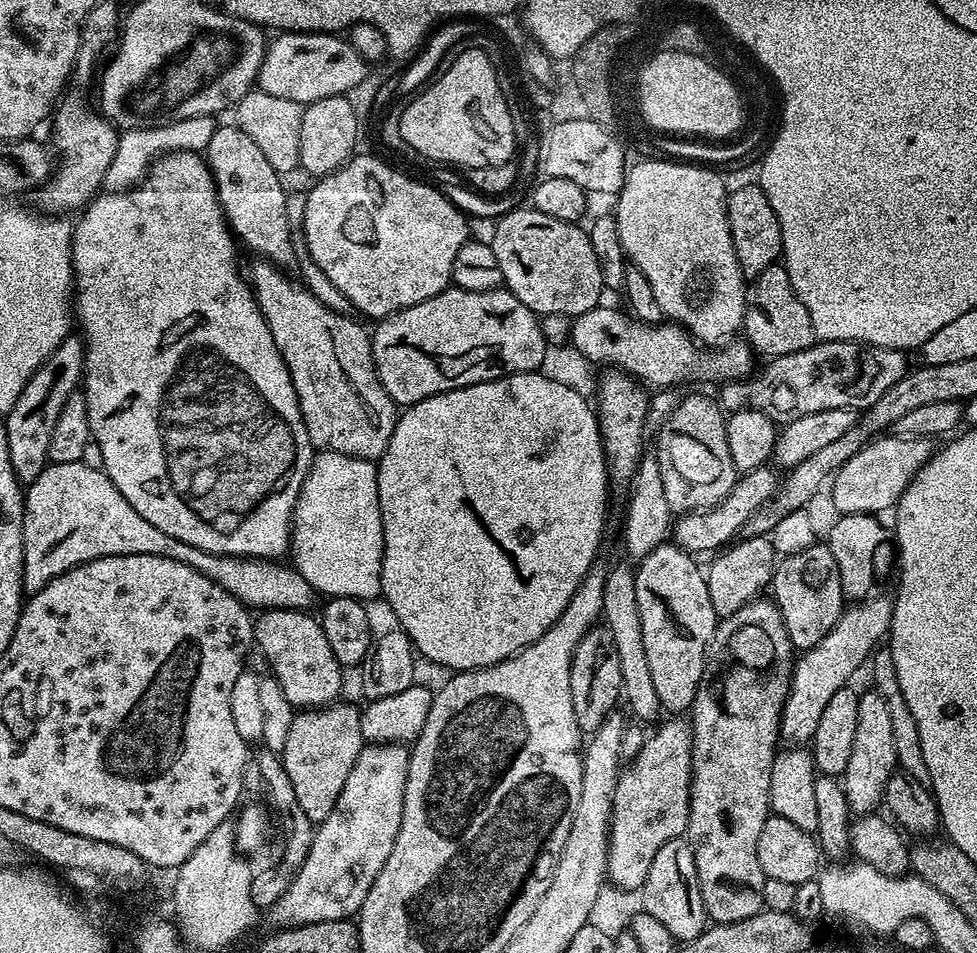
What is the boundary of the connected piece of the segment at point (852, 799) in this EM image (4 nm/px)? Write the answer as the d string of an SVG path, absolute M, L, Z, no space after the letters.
M875 690L867 691L859 693L854 750L850 750L850 762L846 762L846 770L842 777L846 802L856 814L872 814L881 807L886 782L890 782L898 768L894 750L894 730L890 722L890 710L886 707L886 698L882 698L882 694Z

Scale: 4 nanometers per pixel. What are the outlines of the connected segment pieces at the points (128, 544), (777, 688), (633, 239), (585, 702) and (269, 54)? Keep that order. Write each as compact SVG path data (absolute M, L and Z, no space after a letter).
M81 460L74 462L62 462L61 464L49 463L48 467L42 470L42 474L38 474L38 478L34 478L34 482L27 485L24 492L24 591L31 594L42 590L42 586L46 586L54 578L58 578L62 574L66 574L66 570L77 568L79 564L85 564L91 560L98 558L106 558L107 556L129 556L130 554L150 554L158 558L170 558L174 562L182 562L182 566L190 566L194 570L198 570L198 574L206 574L206 578L210 578L210 582L218 582L218 586L222 586L222 590L226 590L240 600L240 603L252 610L267 610L269 608L289 608L295 612L308 612L311 604L318 600L318 593L310 586L310 582L306 582L306 578L302 578L302 574L296 572L295 567L289 566L284 562L276 560L254 560L247 556L223 556L222 554L210 554L210 550L198 550L198 546L190 546L190 542L178 542L178 538L170 538L170 534L162 534L162 530L158 530L158 526L153 526L151 522L146 522L146 518L142 518L142 514L138 514L138 510L134 510L134 506L130 506L130 502L126 502L126 498L122 498L122 494L118 490L118 486L114 486L114 482L110 482L110 478L104 473L103 469L91 469L83 465Z
M771 598L754 599L746 606L742 606L742 610L723 617L717 623L712 635L712 641L708 644L706 672L709 677L716 676L716 688L701 686L694 694L694 702L690 709L690 723L692 725L692 785L690 786L690 810L688 811L686 839L692 845L694 866L698 870L698 890L702 894L704 915L712 924L742 922L746 918L754 918L754 914L758 914L764 908L762 886L766 877L762 866L758 866L758 838L762 835L762 826L770 814L768 806L770 802L770 770L778 751L776 740L778 741L780 736L780 715L784 712L784 703L792 685L793 667L794 649L790 642L790 634L786 634L786 626L782 622L782 614L778 610L775 600Z
M654 158L656 160L640 160L636 165L627 169L624 184L615 197L616 209L614 215L618 222L618 238L622 242L622 250L630 261L631 267L642 270L646 282L650 282L650 290L654 290L654 298L658 306L664 311L665 317L671 323L685 328L701 345L716 346L741 331L744 327L744 293L746 291L746 277L740 269L738 254L734 254L734 238L730 238L730 222L728 221L729 189L724 189L724 180L708 166L701 166L696 162L677 162L672 158Z
M597 626L589 630L578 642L574 650L574 658L570 666L570 698L574 702L574 722L578 722L581 733L591 734L606 722L608 716L613 715L616 699L619 701L622 696L622 666L618 666L618 650L614 650L614 638L608 629Z
M285 32L267 45L257 87L277 98L307 106L324 97L345 95L370 72L364 56L345 37L335 33Z

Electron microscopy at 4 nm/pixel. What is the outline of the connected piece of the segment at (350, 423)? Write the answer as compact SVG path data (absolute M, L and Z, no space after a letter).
M257 259L255 263L252 278L250 277L252 294L266 318L266 326L270 326L270 334L274 334L274 346L278 346L290 370L294 390L298 394L300 413L313 449L379 461L390 442L390 434L394 434L398 406L392 401L390 394L386 394L376 373L369 329L366 330L358 321L327 308L314 293L292 284L288 277L291 275L285 274L275 264L261 259Z

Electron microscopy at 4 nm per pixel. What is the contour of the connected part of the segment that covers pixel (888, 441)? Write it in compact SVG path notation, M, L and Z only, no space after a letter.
M880 434L863 444L854 455L837 470L830 481L832 504L837 513L849 516L859 512L881 514L895 509L900 495L910 486L918 470L932 456L934 444L927 436L897 436Z

